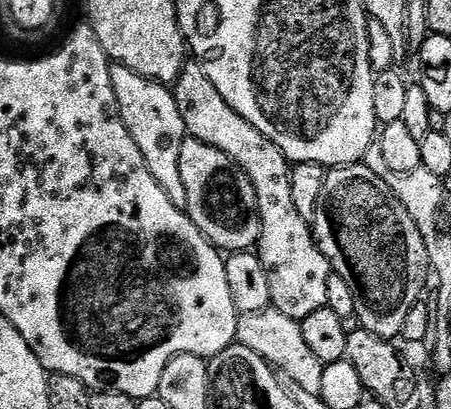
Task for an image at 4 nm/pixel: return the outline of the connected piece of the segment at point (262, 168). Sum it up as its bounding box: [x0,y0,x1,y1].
[172,60,332,319]

